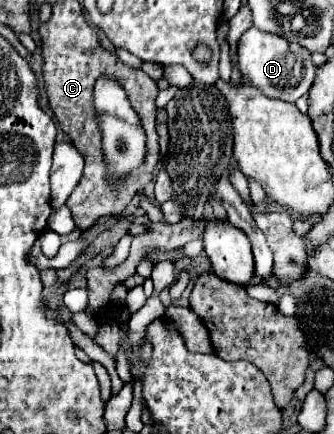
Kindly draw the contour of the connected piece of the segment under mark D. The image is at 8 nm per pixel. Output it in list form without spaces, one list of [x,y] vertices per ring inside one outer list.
[[[250,27],[238,43],[238,67],[242,77],[250,79],[252,85],[264,91],[264,95],[272,99],[282,99],[294,103],[298,97],[308,93],[308,89],[314,83],[316,67],[312,63],[310,51],[302,45],[290,43],[280,35],[264,33],[256,27]]]

